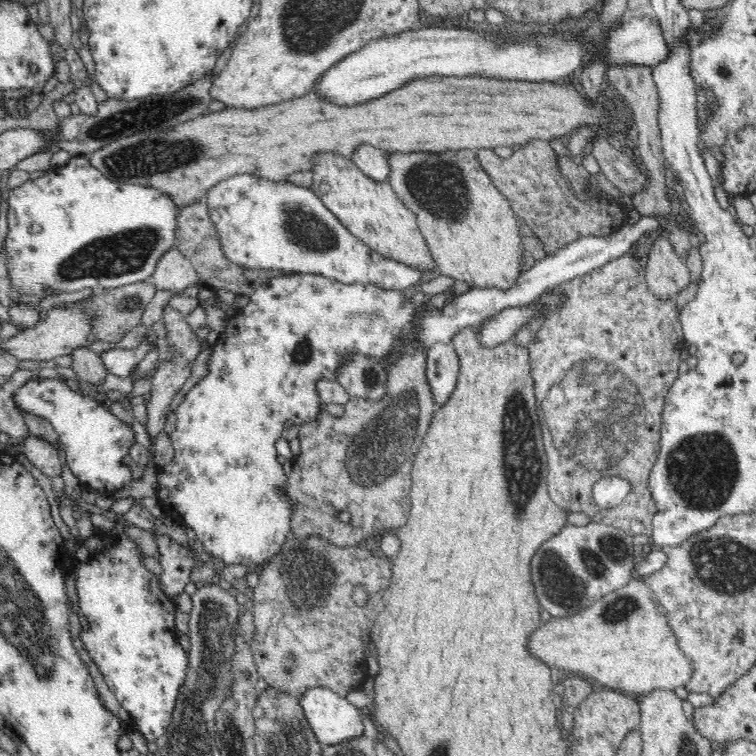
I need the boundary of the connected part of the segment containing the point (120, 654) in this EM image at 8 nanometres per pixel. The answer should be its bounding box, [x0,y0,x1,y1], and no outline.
[72,520,190,744]

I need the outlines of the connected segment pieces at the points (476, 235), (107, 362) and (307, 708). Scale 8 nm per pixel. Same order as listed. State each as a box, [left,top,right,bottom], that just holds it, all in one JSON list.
[[386,150,524,291],[100,339,150,376],[301,688,364,746]]

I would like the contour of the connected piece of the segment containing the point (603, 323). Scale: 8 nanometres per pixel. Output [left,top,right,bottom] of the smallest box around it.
[528,255,684,536]

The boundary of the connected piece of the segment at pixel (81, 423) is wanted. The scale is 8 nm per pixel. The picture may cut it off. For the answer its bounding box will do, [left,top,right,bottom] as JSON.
[13,378,135,494]

